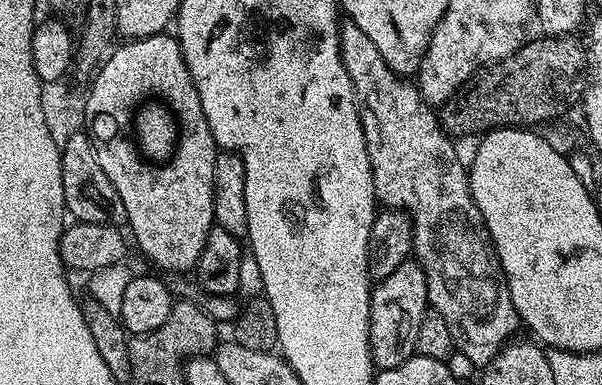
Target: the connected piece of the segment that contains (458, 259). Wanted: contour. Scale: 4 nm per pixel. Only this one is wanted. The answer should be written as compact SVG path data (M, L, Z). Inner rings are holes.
M350 20L345 21L340 28L340 55L346 64L346 72L350 72L350 80L354 84L357 99L362 107L364 135L370 152L370 168L374 172L376 197L385 207L402 210L411 216L412 227L414 228L412 254L416 263L422 268L422 272L426 272L426 292L428 293L429 307L436 310L438 316L442 316L442 320L446 320L446 324L450 328L450 336L456 345L456 350L465 354L477 368L483 368L488 365L490 360L494 360L494 356L503 346L508 345L509 342L517 337L516 329L521 329L522 323L518 312L514 308L514 300L510 300L508 281L504 279L504 269L500 267L500 259L497 258L496 249L492 247L492 240L488 237L488 230L482 220L482 212L478 212L478 204L474 204L474 196L468 187L468 172L465 159L463 162L456 155L455 144L457 143L445 134L443 127L440 126L437 111L425 102L424 97L420 95L419 89L407 77L394 73L390 68L390 64L386 64L386 60L382 58L382 52L378 52L378 48L374 48L373 42L370 41L370 36L366 36L366 32L362 32L362 28L358 28Z

